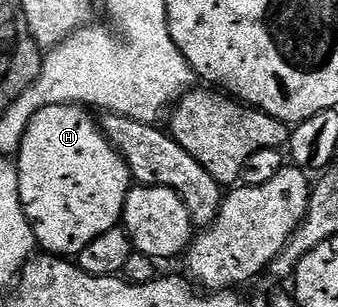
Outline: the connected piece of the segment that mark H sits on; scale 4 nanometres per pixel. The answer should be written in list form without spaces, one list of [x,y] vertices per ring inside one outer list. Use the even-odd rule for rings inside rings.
[[[67,103],[66,105],[50,105],[46,109],[42,109],[32,120],[30,125],[24,131],[24,140],[18,152],[18,170],[20,172],[20,200],[22,201],[22,209],[26,213],[26,217],[32,226],[32,232],[36,238],[37,244],[45,252],[51,253],[57,257],[76,257],[82,249],[86,249],[86,245],[90,245],[90,241],[94,241],[94,237],[102,237],[102,233],[106,233],[110,229],[114,229],[124,218],[124,202],[128,196],[128,192],[134,186],[133,175],[131,169],[123,154],[119,153],[112,143],[107,139],[101,130],[101,124],[96,119],[92,120],[93,112],[85,109],[83,106]]]

